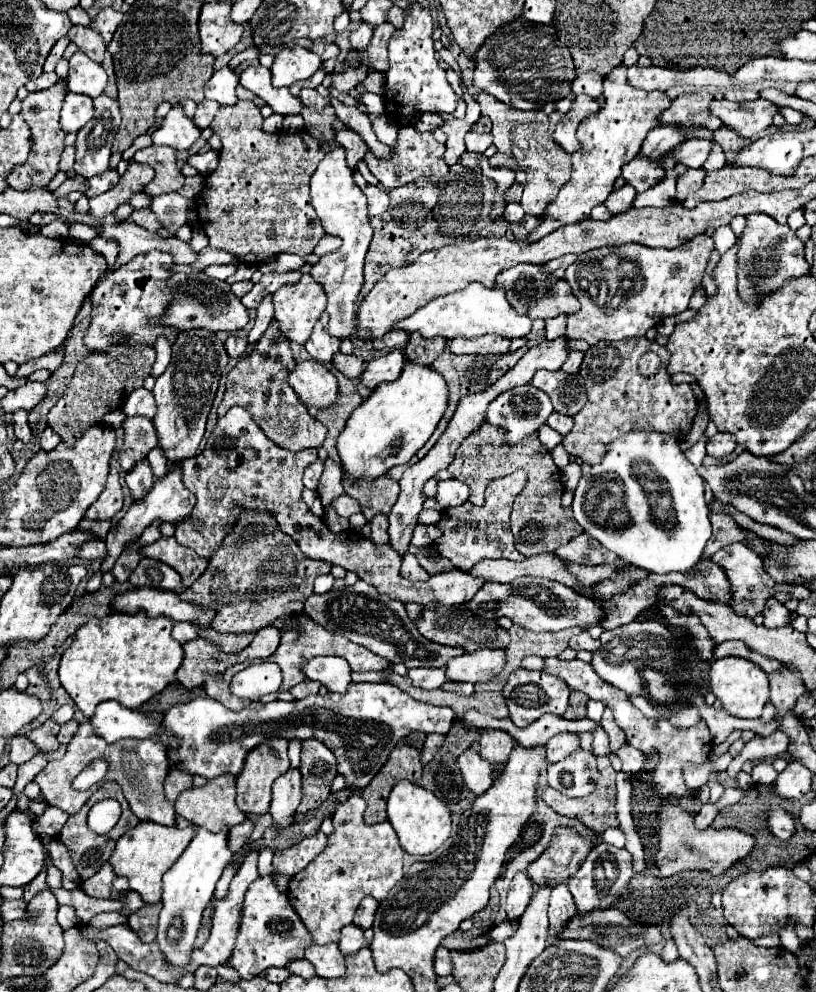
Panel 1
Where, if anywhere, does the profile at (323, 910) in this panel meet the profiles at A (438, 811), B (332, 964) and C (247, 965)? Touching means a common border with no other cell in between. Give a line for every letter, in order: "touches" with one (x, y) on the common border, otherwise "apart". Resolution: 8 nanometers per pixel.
A: touches (396, 834)
B: touches (323, 943)
C: touches (299, 917)

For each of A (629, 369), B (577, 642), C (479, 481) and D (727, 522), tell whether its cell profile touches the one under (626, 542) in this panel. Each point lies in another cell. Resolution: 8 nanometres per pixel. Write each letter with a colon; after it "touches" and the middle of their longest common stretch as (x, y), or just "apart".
A: touches (629, 431)
B: apart
C: touches (576, 520)
D: touches (710, 536)

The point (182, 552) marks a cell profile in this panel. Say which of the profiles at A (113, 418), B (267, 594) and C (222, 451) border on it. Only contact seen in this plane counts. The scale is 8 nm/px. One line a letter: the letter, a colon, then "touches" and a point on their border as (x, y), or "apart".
A: apart
B: touches (199, 577)
C: touches (190, 549)

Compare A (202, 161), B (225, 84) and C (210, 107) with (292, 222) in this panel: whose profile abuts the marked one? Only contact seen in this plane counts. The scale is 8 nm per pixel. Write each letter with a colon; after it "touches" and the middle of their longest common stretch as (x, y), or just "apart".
A: touches (216, 166)
B: touches (229, 105)
C: touches (214, 115)

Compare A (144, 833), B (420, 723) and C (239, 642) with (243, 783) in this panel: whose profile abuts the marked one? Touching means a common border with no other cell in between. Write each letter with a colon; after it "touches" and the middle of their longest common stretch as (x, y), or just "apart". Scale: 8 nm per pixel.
A: apart
B: touches (256, 747)
C: apart

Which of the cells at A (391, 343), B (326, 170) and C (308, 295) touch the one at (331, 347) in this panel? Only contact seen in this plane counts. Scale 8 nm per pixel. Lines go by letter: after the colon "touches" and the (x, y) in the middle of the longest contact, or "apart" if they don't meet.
A: apart
B: touches (327, 327)
C: touches (313, 328)

